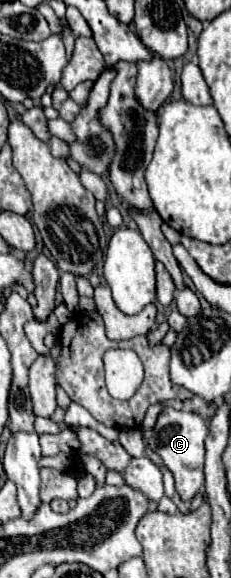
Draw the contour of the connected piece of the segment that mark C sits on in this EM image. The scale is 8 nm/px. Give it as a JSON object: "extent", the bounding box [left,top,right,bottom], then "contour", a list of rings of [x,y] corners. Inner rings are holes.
{"extent":[149,408,209,502],"contour":[[[163,408],[163,412],[159,414],[159,420],[153,428],[153,438],[149,440],[149,446],[163,458],[165,466],[173,472],[175,488],[185,502],[193,500],[193,496],[205,484],[205,476],[203,476],[205,446],[203,446],[203,442],[205,442],[207,434],[209,434],[207,420],[203,420],[199,414],[183,412],[183,410],[175,410],[175,408]]]}

